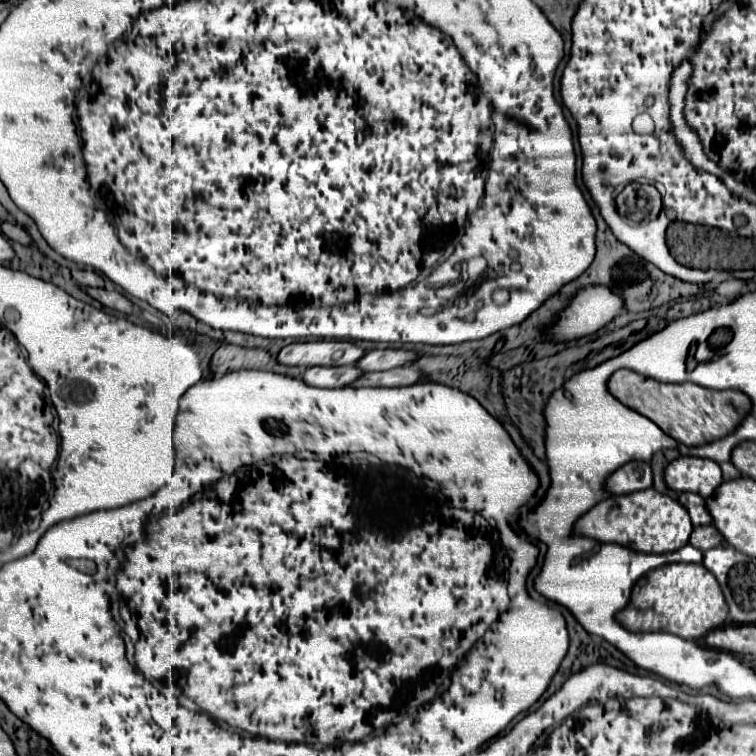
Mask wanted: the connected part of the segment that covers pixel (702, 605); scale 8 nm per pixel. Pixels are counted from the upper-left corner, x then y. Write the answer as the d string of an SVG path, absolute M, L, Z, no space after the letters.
M681 562L659 566L637 580L631 600L627 608L617 614L617 620L631 632L657 632L659 628L685 640L697 640L709 630L723 626L727 614L727 602L715 576L711 576L711 572L703 568L703 564Z

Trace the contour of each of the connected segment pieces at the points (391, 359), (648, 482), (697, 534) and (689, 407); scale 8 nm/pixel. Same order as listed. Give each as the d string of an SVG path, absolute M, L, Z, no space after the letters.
M371 350L359 360L359 368L363 372L375 372L375 370L391 370L399 366L407 366L417 360L417 354L411 350Z
M627 462L619 470L615 470L613 476L609 476L609 480L605 482L605 488L615 496L647 490L651 486L653 486L653 474L647 462Z
M715 526L693 528L693 534L689 538L689 544L695 546L695 548L699 548L701 552L717 548L717 546L721 546L721 542L723 542L723 536L721 536L721 532Z
M617 370L609 378L609 392L631 410L653 420L665 434L687 446L701 446L731 434L751 412L751 400L739 390L709 390L691 382L663 384L633 370Z

